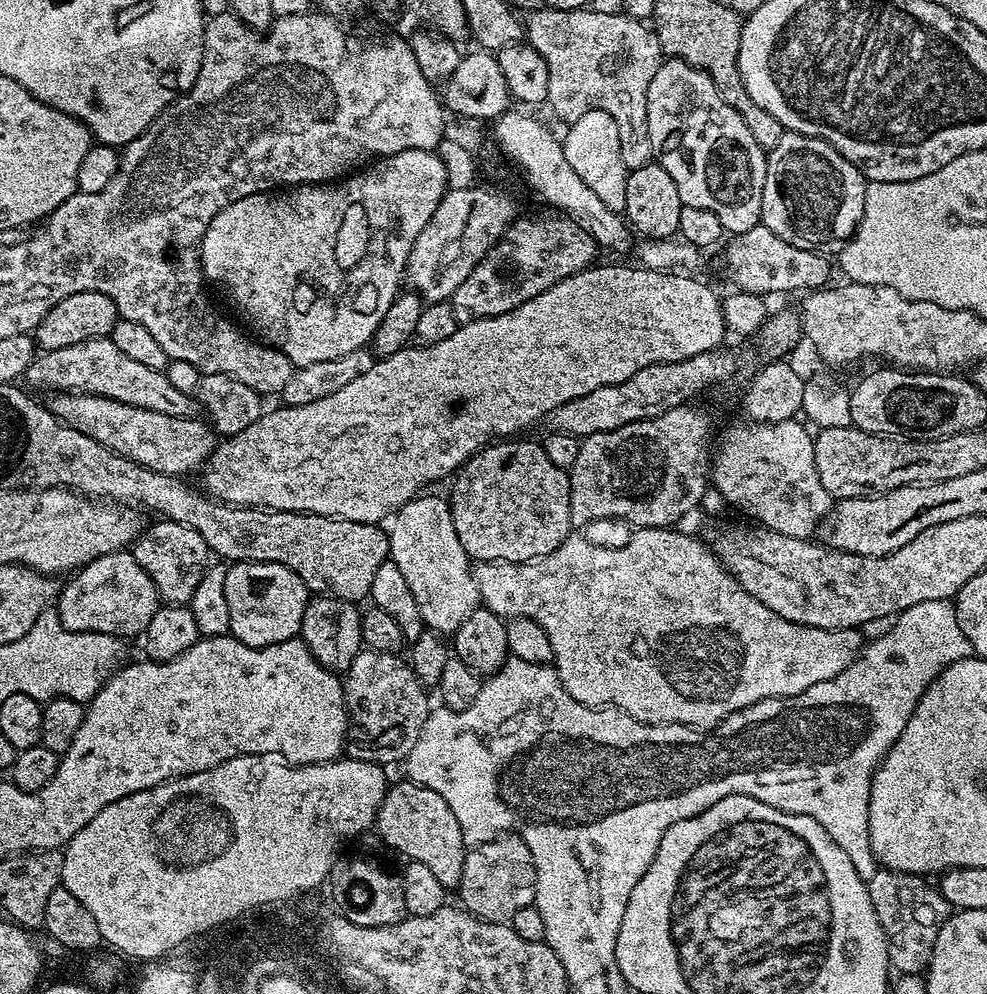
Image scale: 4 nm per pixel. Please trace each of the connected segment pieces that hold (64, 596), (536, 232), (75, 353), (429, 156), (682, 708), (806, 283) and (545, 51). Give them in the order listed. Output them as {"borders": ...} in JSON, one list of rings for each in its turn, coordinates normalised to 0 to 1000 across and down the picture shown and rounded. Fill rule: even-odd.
{"borders":[[[[130,553],[95,561],[95,565],[86,567],[70,584],[73,585],[66,592],[64,589],[60,593],[55,614],[60,618],[63,630],[72,636],[102,636],[119,642],[141,641],[164,610],[152,577],[140,569]]],[[[570,215],[559,216],[563,217],[552,221],[520,220],[511,234],[515,240],[515,245],[511,245],[511,266],[503,266],[503,258],[498,258],[498,262],[490,258],[483,262],[476,278],[460,292],[456,301],[463,327],[513,316],[529,308],[529,304],[537,304],[539,294],[549,296],[549,292],[557,292],[557,288],[569,284],[569,280],[601,269],[600,257],[606,254],[606,246],[597,233]],[[515,258],[519,258],[519,266],[515,266]],[[503,270],[519,270],[519,274],[503,274]]],[[[104,338],[78,344],[75,348],[63,348],[63,352],[42,353],[29,367],[26,382],[45,390],[62,390],[65,396],[106,398],[144,412],[160,412],[160,416],[196,418],[197,402],[194,397],[175,389],[166,374],[152,372],[152,368],[144,368],[124,356],[111,340]]],[[[420,149],[382,160],[380,163],[374,164],[368,171],[362,172],[343,183],[300,187],[295,191],[258,193],[249,199],[241,199],[237,203],[233,203],[233,207],[229,207],[221,215],[217,215],[213,227],[209,227],[209,235],[203,240],[203,271],[207,274],[208,283],[212,287],[220,286],[235,301],[236,308],[241,313],[247,314],[248,323],[246,322],[246,325],[266,345],[282,350],[286,356],[290,356],[290,360],[294,360],[294,364],[300,370],[309,370],[318,364],[334,364],[338,360],[354,358],[356,354],[364,354],[370,348],[376,347],[377,337],[381,335],[383,328],[391,320],[395,308],[401,303],[401,299],[406,293],[416,248],[419,247],[424,235],[428,234],[436,222],[440,211],[444,210],[450,194],[453,192],[455,192],[454,176],[452,167],[447,163],[445,156],[441,152],[433,153]]],[[[684,530],[679,531],[646,531],[639,537],[640,540],[633,545],[629,551],[611,551],[608,547],[599,547],[592,539],[576,538],[574,543],[569,545],[569,549],[565,549],[565,553],[561,553],[556,559],[550,559],[544,563],[534,563],[532,567],[518,567],[517,565],[486,565],[481,568],[480,574],[482,585],[484,586],[484,594],[486,595],[486,607],[489,611],[494,612],[501,618],[510,620],[515,624],[523,624],[527,620],[529,622],[537,622],[541,626],[545,626],[545,630],[549,630],[549,634],[553,634],[553,638],[557,642],[557,650],[561,650],[561,658],[563,659],[561,671],[563,677],[567,679],[567,685],[571,688],[573,698],[578,698],[578,702],[582,702],[586,706],[590,706],[599,712],[624,712],[628,716],[638,718],[638,722],[642,722],[651,728],[699,728],[702,732],[710,734],[724,733],[726,728],[730,728],[740,718],[744,718],[748,714],[752,714],[756,710],[760,710],[769,704],[775,704],[781,700],[807,700],[813,698],[813,694],[821,694],[821,690],[825,690],[829,686],[837,686],[841,682],[845,682],[849,678],[853,678],[853,674],[857,674],[857,670],[861,670],[872,659],[873,653],[876,651],[877,644],[874,644],[872,633],[869,632],[846,632],[845,634],[833,634],[825,630],[812,630],[800,626],[796,622],[792,622],[788,618],[784,618],[784,614],[780,614],[776,610],[772,610],[772,606],[768,606],[768,602],[764,602],[760,598],[756,598],[756,594],[752,594],[752,590],[748,587],[738,574],[735,573],[733,567],[725,562],[721,552],[713,546],[712,542],[696,539],[693,535],[685,535]]],[[[772,223],[760,231],[745,234],[733,249],[734,270],[746,285],[745,289],[751,294],[762,294],[773,300],[778,298],[777,294],[830,292],[842,283],[839,281],[843,278],[843,270],[845,274],[844,263],[842,266],[834,258],[834,253],[804,247],[788,239],[788,235],[781,233]]],[[[554,6],[548,8],[531,18],[531,34],[534,43],[545,50],[545,54],[549,54],[555,67],[554,104],[559,105],[560,111],[571,120],[571,123],[590,119],[590,115],[598,111],[610,111],[618,115],[618,119],[622,119],[626,127],[630,163],[633,167],[639,171],[658,164],[662,160],[662,155],[655,123],[655,91],[671,63],[671,60],[661,60],[661,56],[657,56],[661,48],[652,48],[652,44],[657,44],[655,40],[662,35],[658,27],[651,21],[630,12],[609,14],[594,6],[573,9]],[[636,48],[640,48],[640,52],[648,52],[648,56],[636,56]]]]}

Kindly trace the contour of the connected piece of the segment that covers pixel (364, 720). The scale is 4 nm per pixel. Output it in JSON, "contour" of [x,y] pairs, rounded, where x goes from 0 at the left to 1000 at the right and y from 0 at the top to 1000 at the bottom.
{"contour":[[[367,654],[355,666],[347,687],[349,715],[353,717],[352,764],[394,771],[400,765],[413,762],[436,715],[435,697],[426,688],[414,665],[399,658]]]}

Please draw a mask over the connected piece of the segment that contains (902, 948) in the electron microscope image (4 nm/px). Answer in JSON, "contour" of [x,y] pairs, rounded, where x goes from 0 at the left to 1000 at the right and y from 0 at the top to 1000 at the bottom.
{"contour":[[[892,873],[877,888],[898,944],[901,971],[913,981],[935,979],[944,963],[950,938],[964,922],[964,910],[954,903],[949,892],[938,891],[935,882],[920,877]]]}

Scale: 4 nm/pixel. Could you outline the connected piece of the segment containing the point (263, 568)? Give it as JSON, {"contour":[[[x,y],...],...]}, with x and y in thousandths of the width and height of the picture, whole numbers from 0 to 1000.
{"contour":[[[260,563],[235,565],[230,572],[229,610],[233,613],[231,635],[234,639],[249,650],[258,652],[278,650],[303,641],[306,618],[310,618],[314,597],[298,573]]]}

